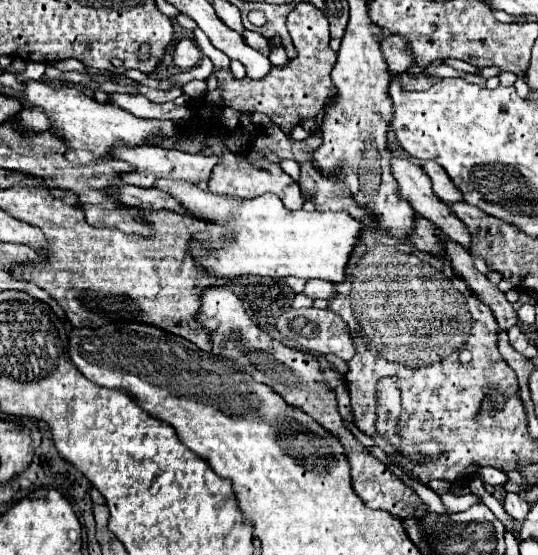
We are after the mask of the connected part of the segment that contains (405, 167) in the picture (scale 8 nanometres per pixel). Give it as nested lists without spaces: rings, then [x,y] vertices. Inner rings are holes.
[[[393,158],[393,174],[395,174],[395,180],[399,182],[399,194],[413,206],[413,210],[415,212],[419,212],[423,218],[427,218],[427,220],[431,220],[449,240],[453,240],[453,242],[457,242],[457,244],[461,244],[463,248],[471,248],[471,234],[469,234],[469,230],[467,230],[467,226],[453,214],[453,210],[443,202],[443,200],[439,200],[437,196],[435,196],[435,192],[433,192],[433,188],[431,188],[431,180],[429,180],[429,176],[423,172],[423,168],[421,166],[415,166],[411,160],[407,160],[407,158]]]

